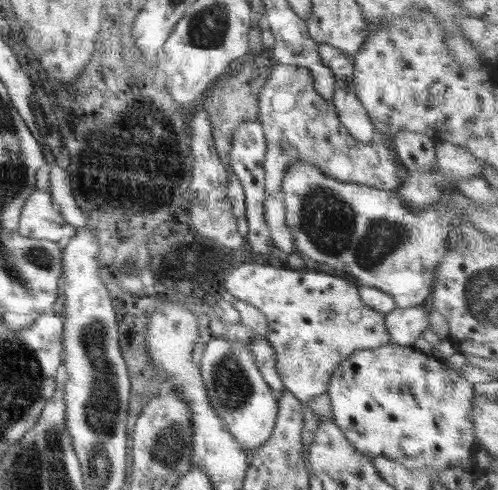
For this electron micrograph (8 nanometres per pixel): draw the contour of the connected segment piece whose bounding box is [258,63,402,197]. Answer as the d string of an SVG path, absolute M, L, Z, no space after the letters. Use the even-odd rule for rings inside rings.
M274 63L258 95L259 118L265 134L266 154L263 168L265 171L265 193L268 197L280 195L281 182L286 170L296 161L315 164L320 172L336 180L363 184L369 187L394 191L401 187L401 180L396 174L397 162L391 150L375 140L372 143L358 142L352 138L346 127L340 122L333 101L323 99L313 87L314 79L306 68Z

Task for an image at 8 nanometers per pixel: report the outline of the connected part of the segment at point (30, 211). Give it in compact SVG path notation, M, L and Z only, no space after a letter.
M34 189L19 214L17 233L63 245L76 234L77 225L65 219L49 191Z

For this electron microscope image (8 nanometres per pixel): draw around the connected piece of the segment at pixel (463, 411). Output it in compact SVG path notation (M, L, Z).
M388 344L380 348L354 352L332 372L327 394L331 399L333 421L357 452L371 459L385 456L410 471L438 470L459 462L473 461L477 450L473 427L472 404L474 388L471 382L456 376L454 370L437 357L422 353L414 346Z

